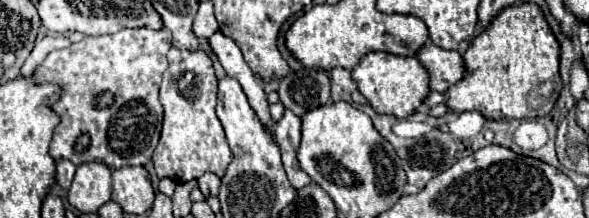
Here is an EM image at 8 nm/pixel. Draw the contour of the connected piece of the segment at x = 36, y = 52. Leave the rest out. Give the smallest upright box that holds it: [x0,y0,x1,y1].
[18,36,70,76]

